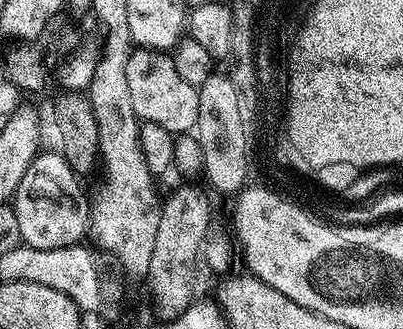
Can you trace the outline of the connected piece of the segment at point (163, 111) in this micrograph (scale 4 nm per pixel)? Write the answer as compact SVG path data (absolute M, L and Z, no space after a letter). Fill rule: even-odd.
M134 49L127 60L127 84L131 87L131 104L141 122L159 124L159 128L167 128L167 132L174 136L188 135L196 127L199 116L198 87L180 78L172 53Z

